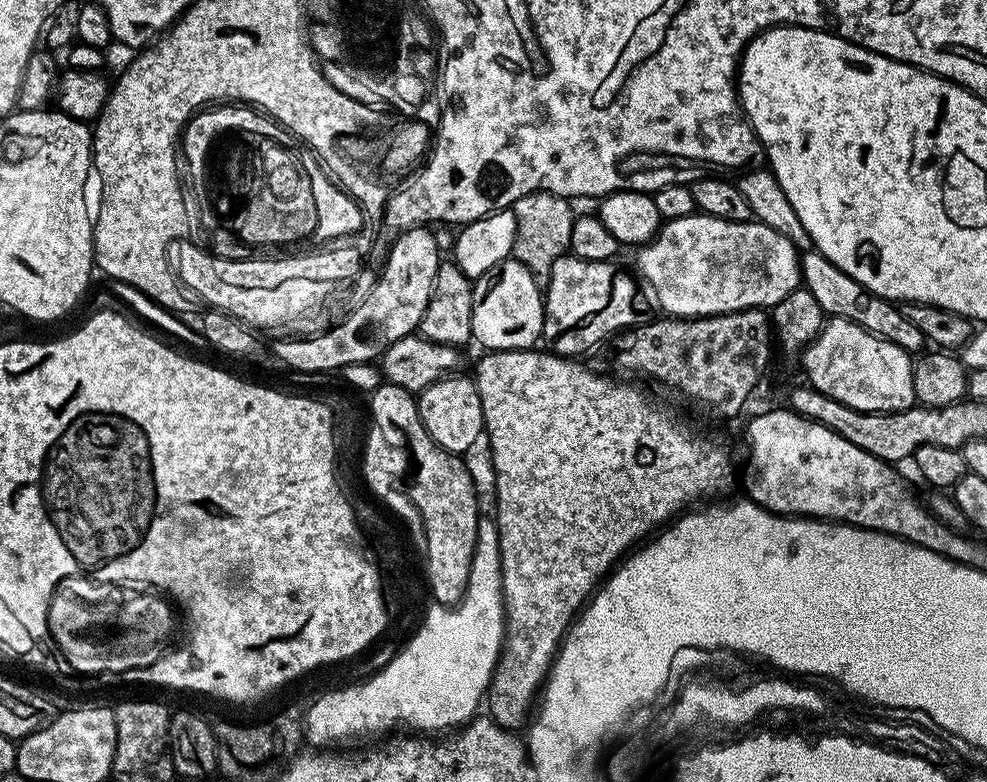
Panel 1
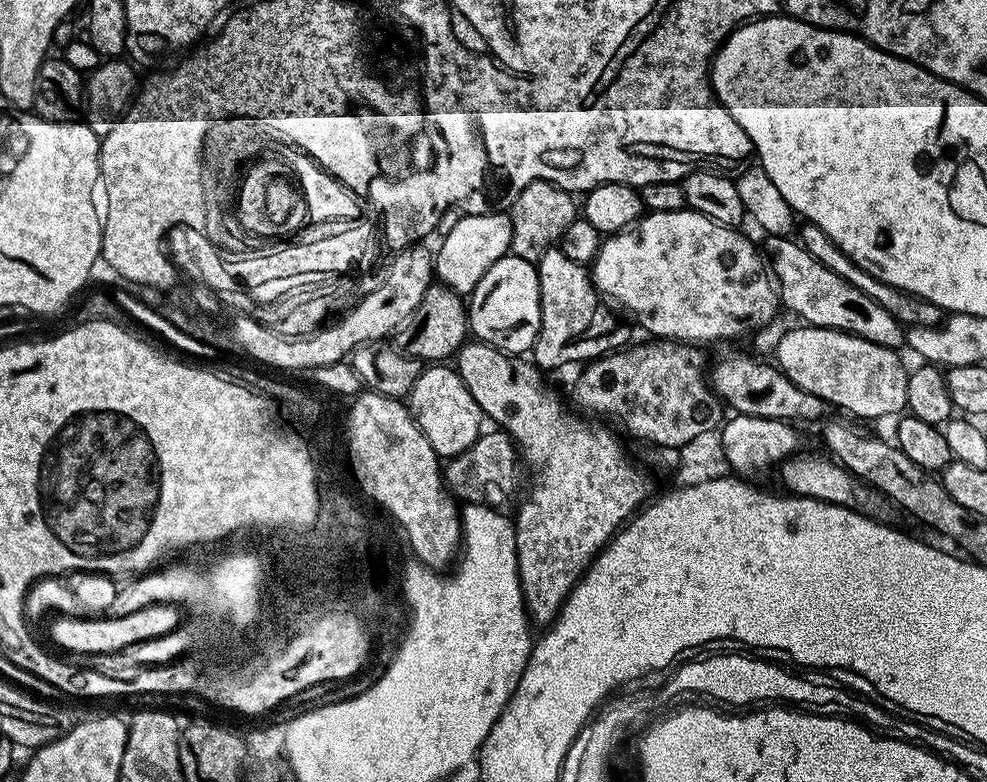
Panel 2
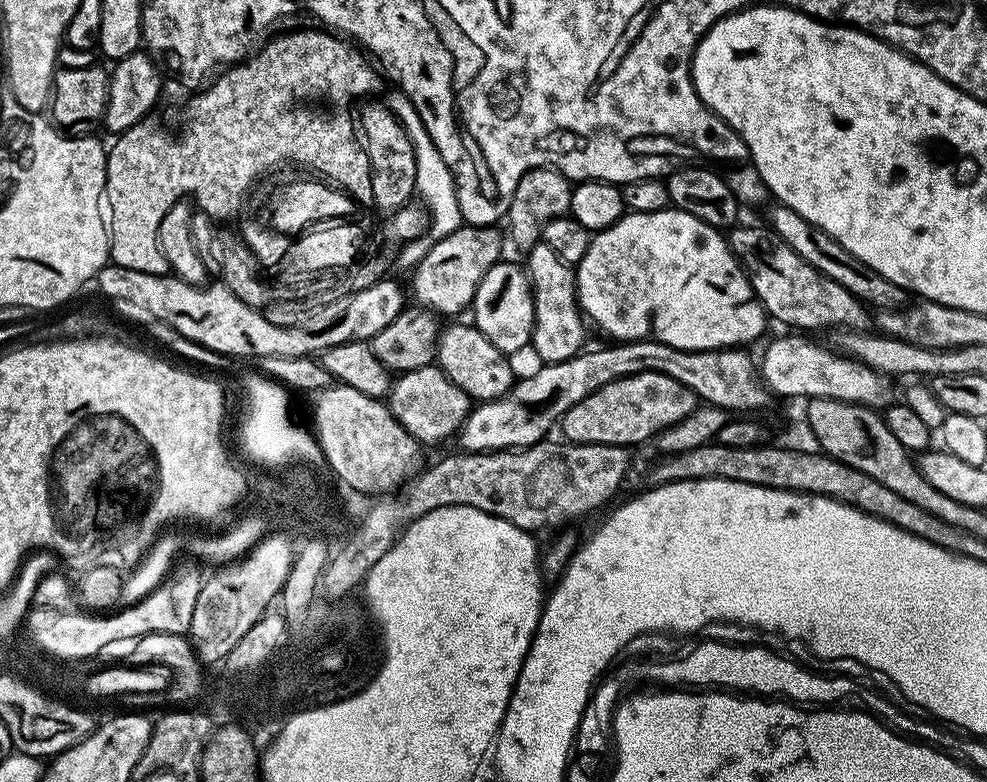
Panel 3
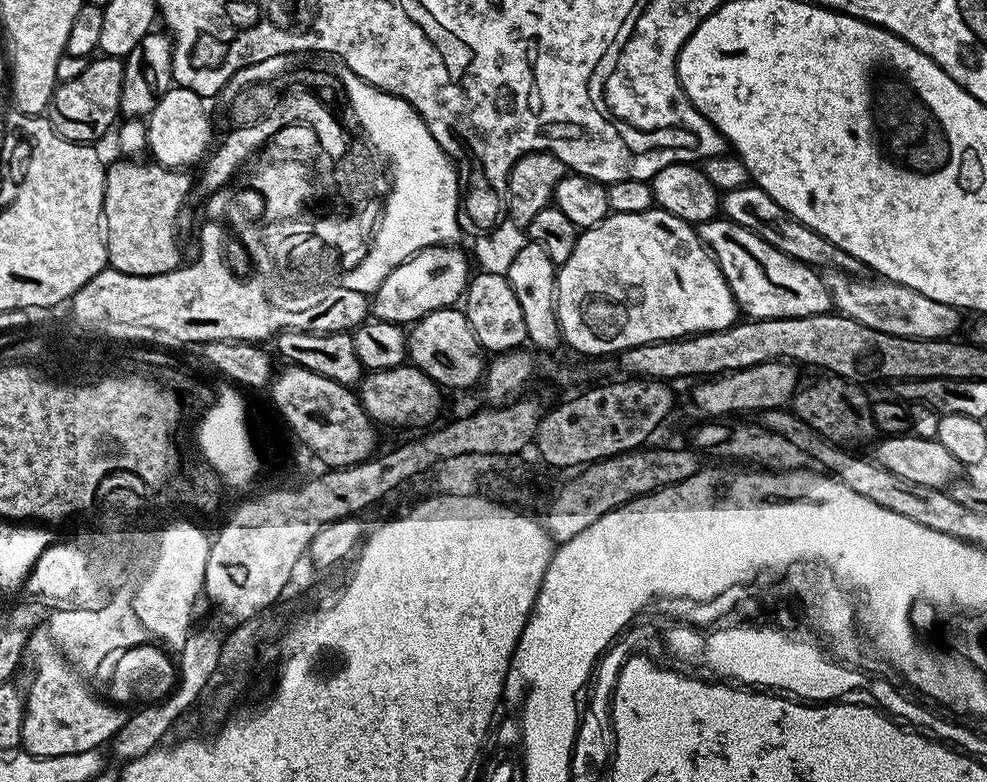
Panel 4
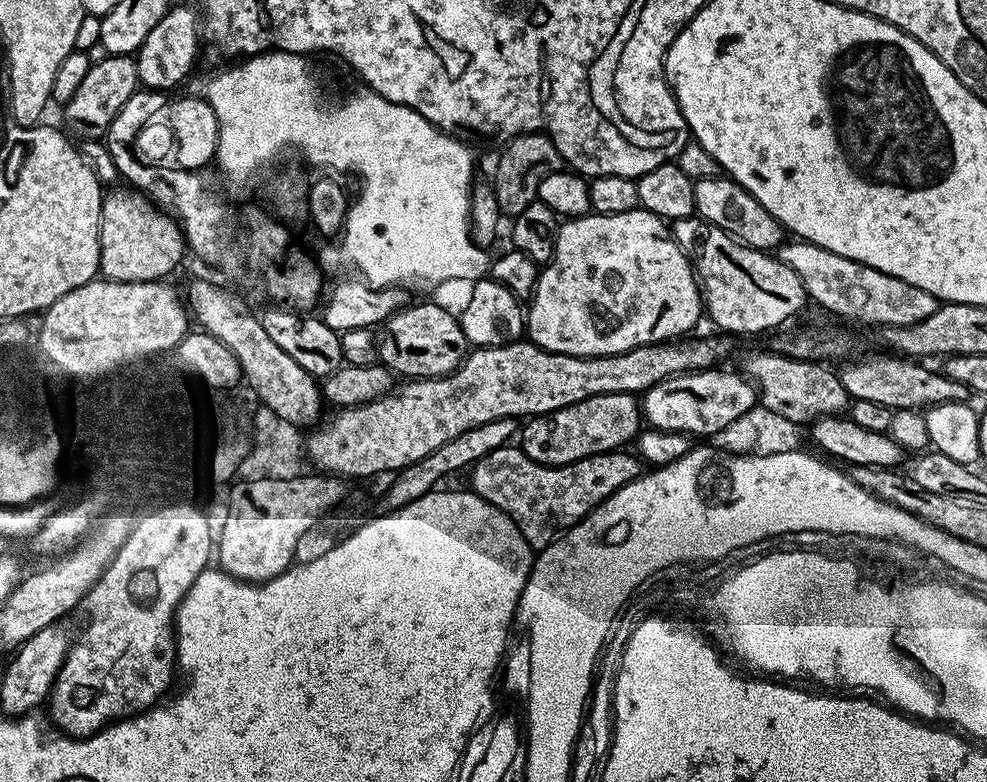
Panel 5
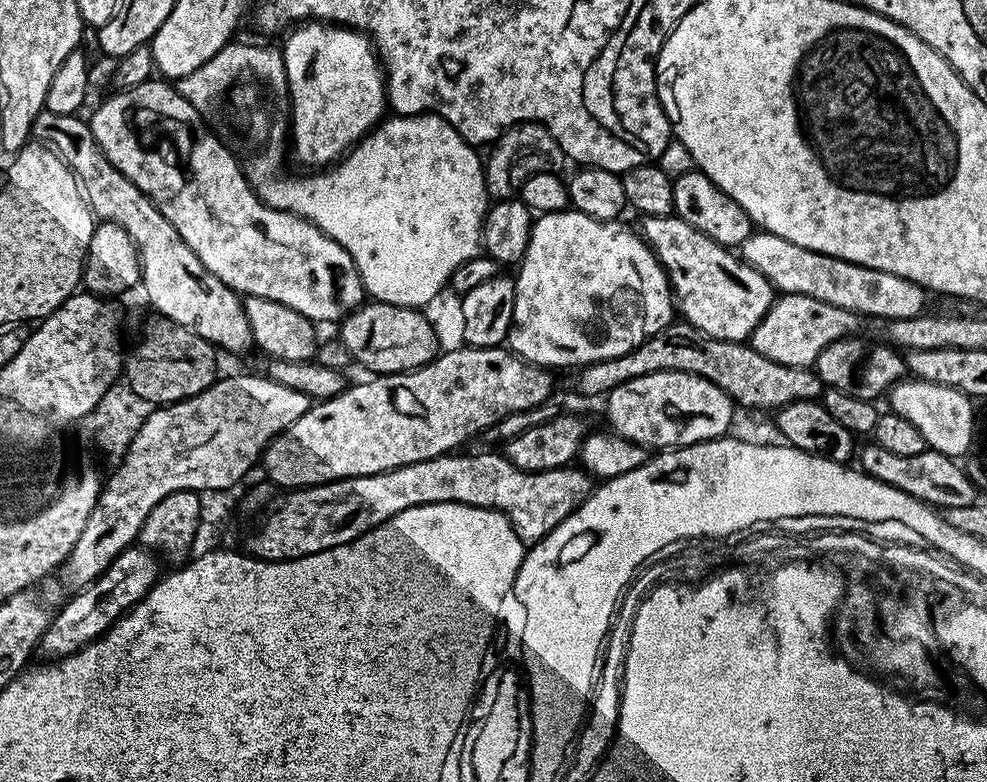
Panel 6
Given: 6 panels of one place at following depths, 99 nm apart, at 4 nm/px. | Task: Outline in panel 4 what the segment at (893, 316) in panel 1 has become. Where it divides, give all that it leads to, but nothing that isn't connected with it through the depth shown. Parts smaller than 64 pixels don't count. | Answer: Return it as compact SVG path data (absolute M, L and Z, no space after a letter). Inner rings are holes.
M717 218L695 225L695 230L718 262L734 294L737 309L745 317L753 320L802 318L822 314L832 308L828 288L817 269L782 254L782 250L774 250L770 242L746 230L746 226L738 226L727 218Z

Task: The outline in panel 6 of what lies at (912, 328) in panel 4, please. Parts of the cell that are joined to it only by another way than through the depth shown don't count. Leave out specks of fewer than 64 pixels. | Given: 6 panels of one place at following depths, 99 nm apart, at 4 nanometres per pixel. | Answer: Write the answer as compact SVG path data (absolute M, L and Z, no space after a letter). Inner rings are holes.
M763 230L753 231L752 235L746 238L746 242L739 245L738 252L747 264L754 266L754 270L765 276L772 283L773 289L780 294L806 294L810 298L830 302L830 306L859 312L864 318L877 316L877 321L880 322L914 318L925 311L926 292L919 284L910 282L898 274L874 270L861 264L846 262L842 258L794 246L794 242L778 238L778 234L770 234Z

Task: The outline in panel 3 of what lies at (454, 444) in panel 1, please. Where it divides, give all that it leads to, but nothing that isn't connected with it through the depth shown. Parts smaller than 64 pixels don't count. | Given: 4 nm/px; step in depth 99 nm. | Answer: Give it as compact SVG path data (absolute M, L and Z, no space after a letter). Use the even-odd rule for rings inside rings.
M435 363L399 373L388 389L386 403L400 425L424 446L451 441L474 407L469 396L454 386L454 382L450 382L450 378Z

